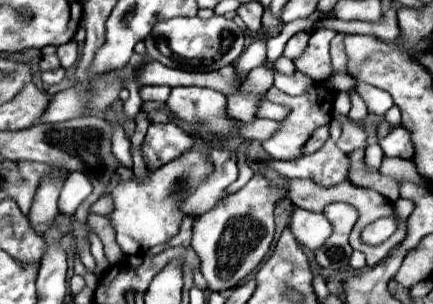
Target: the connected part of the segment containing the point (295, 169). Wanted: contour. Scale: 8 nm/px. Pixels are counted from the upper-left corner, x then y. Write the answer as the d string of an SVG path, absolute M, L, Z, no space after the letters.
M331 120L329 132L331 136L323 144L323 148L309 156L301 156L295 160L277 160L273 156L263 156L263 158L253 158L249 162L269 166L281 176L309 178L319 186L335 186L341 180L347 180L347 156L335 146L335 142L341 136L341 122Z

